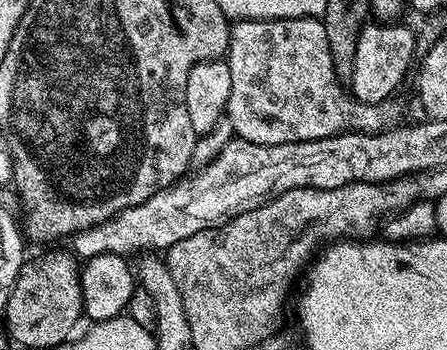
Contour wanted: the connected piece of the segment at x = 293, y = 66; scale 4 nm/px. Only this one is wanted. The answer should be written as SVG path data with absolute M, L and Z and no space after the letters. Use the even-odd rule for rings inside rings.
M313 16L235 20L230 26L230 50L224 59L232 70L232 94L228 94L224 116L231 120L237 139L291 144L341 132L377 134L399 123L394 102L385 106L365 104L344 91L332 62L328 34L321 19Z

